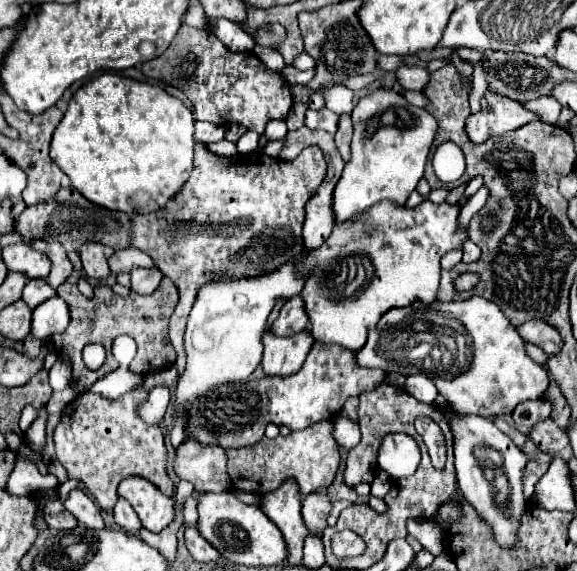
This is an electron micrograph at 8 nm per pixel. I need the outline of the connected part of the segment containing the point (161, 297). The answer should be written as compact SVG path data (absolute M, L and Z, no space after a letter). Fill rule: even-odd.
M163 277L159 289L151 295L137 295L131 291L131 295L127 299L119 297L113 293L111 287L107 285L97 285L95 287L95 295L93 299L87 299L79 293L79 289L71 283L63 283L61 287L57 289L57 295L69 305L71 311L75 311L77 317L83 317L83 321L69 321L69 327L61 333L61 335L55 335L55 351L57 355L65 355L71 359L71 365L73 365L73 379L71 379L71 385L61 391L61 393L53 393L51 401L47 403L47 409L51 403L55 405L65 405L67 399L75 399L75 395L79 391L87 391L95 381L99 381L101 377L105 377L107 373L115 371L119 365L115 361L115 357L111 355L111 345L113 345L113 339L117 335L131 335L137 343L137 355L135 359L131 361L129 369L133 373L153 373L157 369L165 369L169 365L175 363L175 349L169 341L169 335L167 335L167 323L169 323L169 317L177 305L177 287L175 283L169 279L169 277ZM87 343L101 343L105 349L107 349L107 359L103 363L101 369L97 371L89 371L83 363L83 357L81 357L81 351Z

